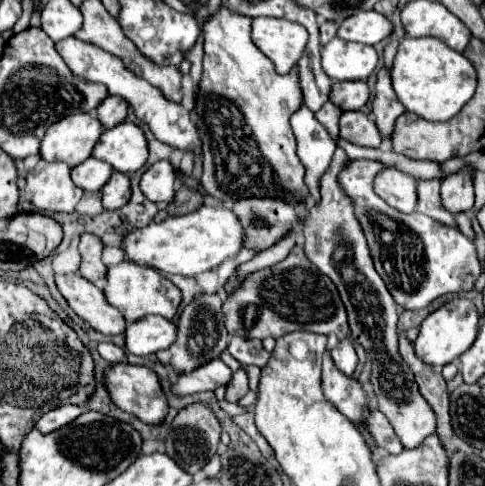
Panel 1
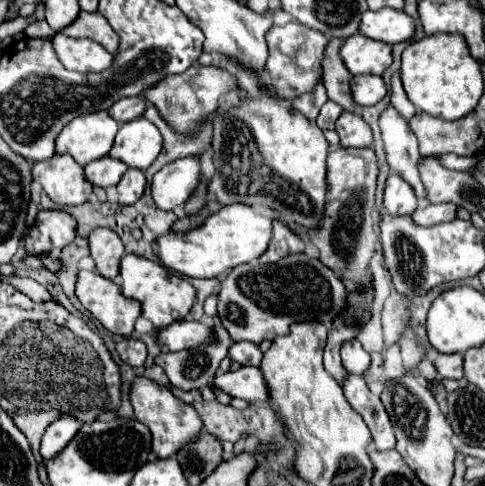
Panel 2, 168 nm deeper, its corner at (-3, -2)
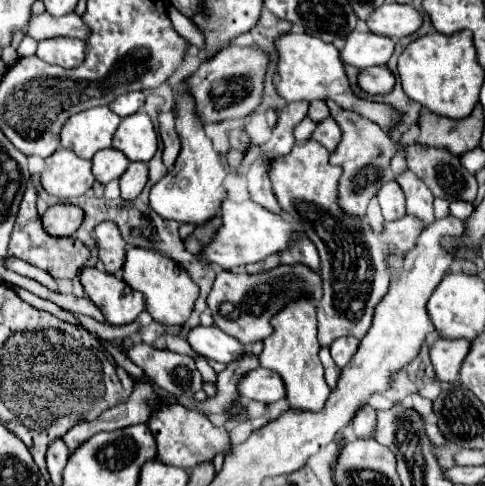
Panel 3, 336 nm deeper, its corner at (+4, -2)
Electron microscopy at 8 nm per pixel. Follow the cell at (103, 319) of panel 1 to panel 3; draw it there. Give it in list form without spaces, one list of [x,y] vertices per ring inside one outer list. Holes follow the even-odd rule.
[[[82,268],[80,282],[86,296],[100,308],[112,326],[130,324],[144,310],[144,298],[114,274],[96,268]]]

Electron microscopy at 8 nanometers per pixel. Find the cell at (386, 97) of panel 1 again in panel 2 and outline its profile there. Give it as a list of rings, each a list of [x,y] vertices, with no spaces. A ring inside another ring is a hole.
[[[389,106],[381,118],[379,118],[383,142],[385,142],[385,152],[387,152],[387,162],[397,172],[415,192],[417,200],[421,206],[427,204],[425,188],[417,172],[417,164],[421,160],[421,154],[417,150],[417,138],[411,132],[409,124],[399,116],[399,112]]]

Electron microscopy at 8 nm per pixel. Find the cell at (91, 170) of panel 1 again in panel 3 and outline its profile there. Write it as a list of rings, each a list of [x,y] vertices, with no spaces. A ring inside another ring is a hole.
[[[114,148],[100,150],[92,158],[92,174],[100,184],[108,184],[110,180],[120,178],[126,168],[128,168],[128,158],[122,152],[116,152]]]

